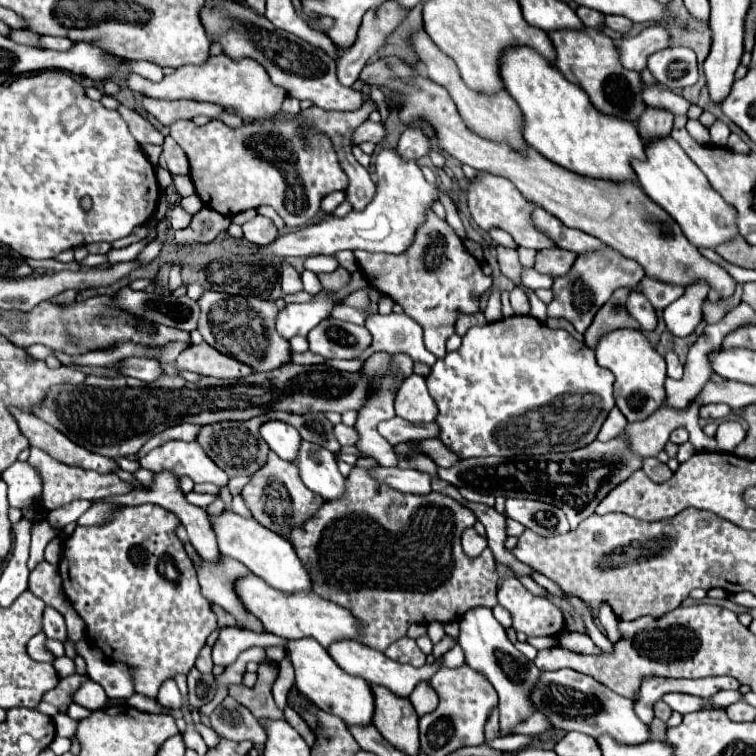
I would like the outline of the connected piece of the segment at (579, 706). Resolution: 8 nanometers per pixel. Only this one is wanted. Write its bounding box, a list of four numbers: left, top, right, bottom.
[531,668,651,744]

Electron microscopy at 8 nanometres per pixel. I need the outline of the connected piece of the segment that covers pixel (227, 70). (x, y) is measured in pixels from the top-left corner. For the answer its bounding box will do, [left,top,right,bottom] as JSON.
[127,56,285,118]

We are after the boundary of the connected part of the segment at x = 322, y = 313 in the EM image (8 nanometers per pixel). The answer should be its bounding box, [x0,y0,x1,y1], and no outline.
[277,272,367,338]

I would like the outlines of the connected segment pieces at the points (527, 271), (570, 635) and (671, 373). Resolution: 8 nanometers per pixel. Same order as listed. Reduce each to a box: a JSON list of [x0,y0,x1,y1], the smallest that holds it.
[[521,268,553,290],[559,632,597,654],[665,352,683,380]]

